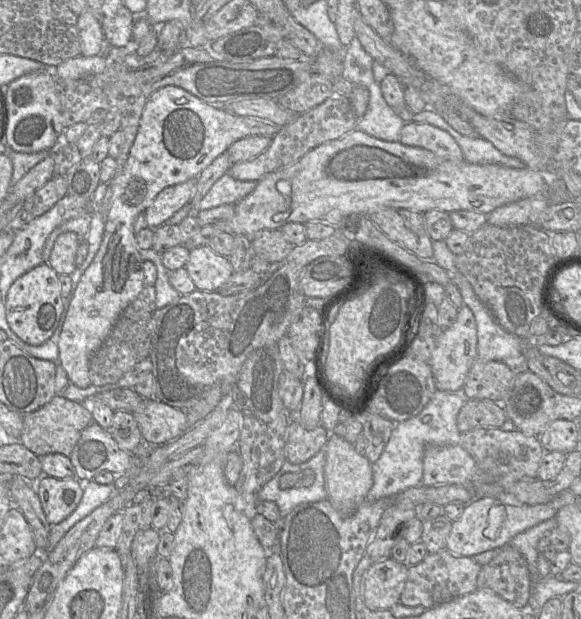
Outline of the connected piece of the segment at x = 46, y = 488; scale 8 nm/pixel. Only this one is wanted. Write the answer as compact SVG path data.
M42 476L36 481L36 493L48 523L54 525L76 509L83 495L83 482L76 477Z

